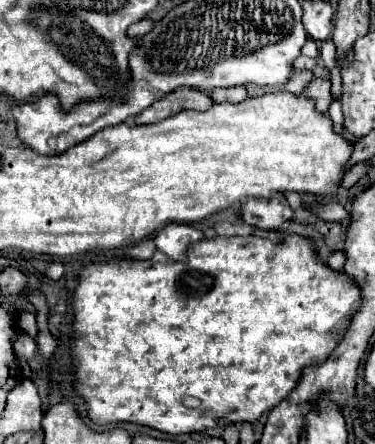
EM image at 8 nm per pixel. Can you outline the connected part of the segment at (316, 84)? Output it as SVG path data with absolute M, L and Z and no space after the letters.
M319 77L319 79L313 79L309 83L309 87L305 89L305 95L315 99L317 101L317 109L321 113L325 113L329 109L329 103L331 103L331 81L325 77Z

